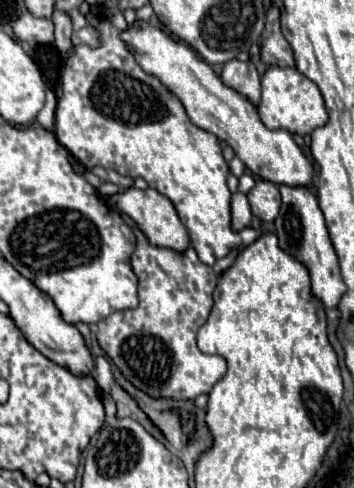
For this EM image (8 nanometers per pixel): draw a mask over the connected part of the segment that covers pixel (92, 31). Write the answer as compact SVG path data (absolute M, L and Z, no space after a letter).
M86 26L86 28L82 28L82 30L78 30L78 32L72 34L72 44L74 44L74 46L78 46L78 44L96 46L98 42L100 42L100 40L98 40L98 32L96 32L96 28L92 28L92 26Z

